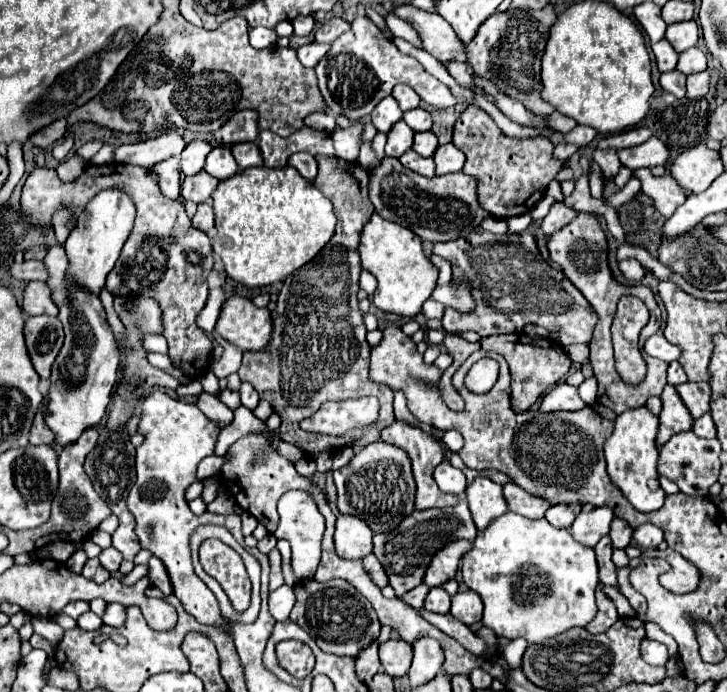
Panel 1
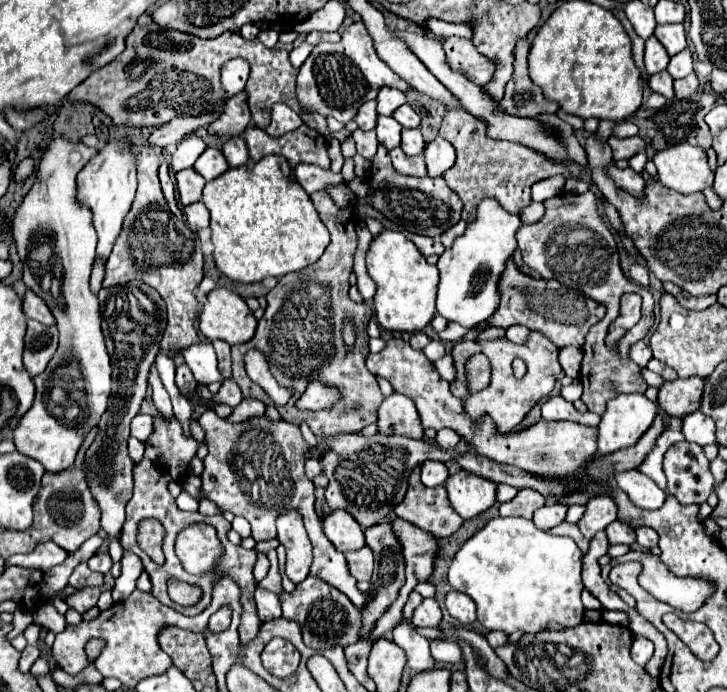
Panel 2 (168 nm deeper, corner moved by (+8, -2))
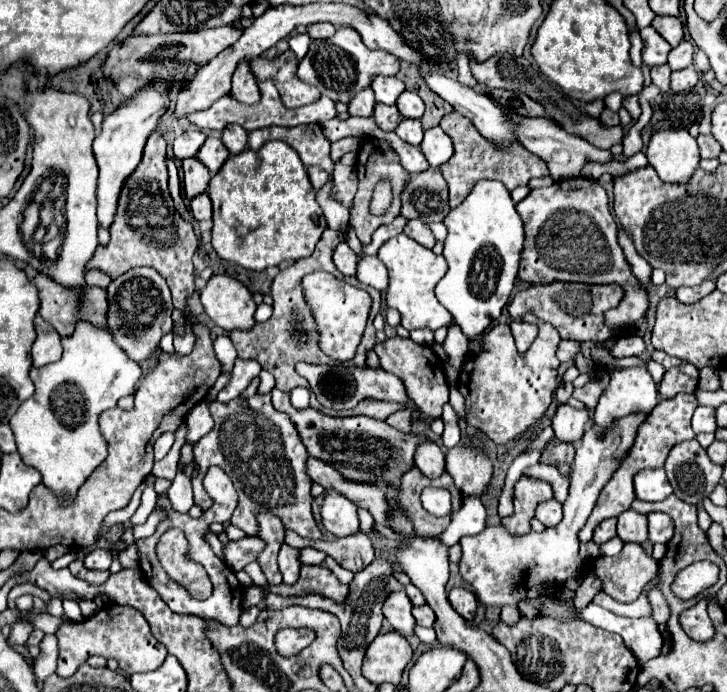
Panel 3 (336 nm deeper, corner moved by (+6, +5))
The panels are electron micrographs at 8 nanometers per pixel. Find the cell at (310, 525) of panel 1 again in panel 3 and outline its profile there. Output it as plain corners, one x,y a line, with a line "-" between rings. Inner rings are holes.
310,546
300,548
300,562
302,564
320,564
324,558
326,558
326,554
316,548
310,548

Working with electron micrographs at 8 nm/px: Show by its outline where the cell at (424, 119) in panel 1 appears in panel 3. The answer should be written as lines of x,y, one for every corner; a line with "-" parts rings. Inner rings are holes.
406,90
404,94
400,94
396,106
404,118
422,118
424,114
424,102
416,92

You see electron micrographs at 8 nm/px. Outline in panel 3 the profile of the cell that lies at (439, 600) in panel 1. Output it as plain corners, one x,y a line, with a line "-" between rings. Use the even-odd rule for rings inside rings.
428,604
414,606
414,608
412,608
412,614
414,614
418,626
432,626
434,620
436,620
436,616
434,616
434,612
432,612
432,608
430,608

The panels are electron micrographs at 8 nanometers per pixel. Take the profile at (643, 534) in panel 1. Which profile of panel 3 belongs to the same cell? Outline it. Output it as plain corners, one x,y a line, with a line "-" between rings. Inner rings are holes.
652,512
648,514
648,540
650,542
662,542
666,544
674,534
674,524
668,514
662,512

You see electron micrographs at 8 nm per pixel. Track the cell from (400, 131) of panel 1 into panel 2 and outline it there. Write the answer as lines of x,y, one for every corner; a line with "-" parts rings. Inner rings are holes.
382,115
378,117
376,135
386,149
394,149
400,145
400,131
402,131
402,125
394,117
382,117

